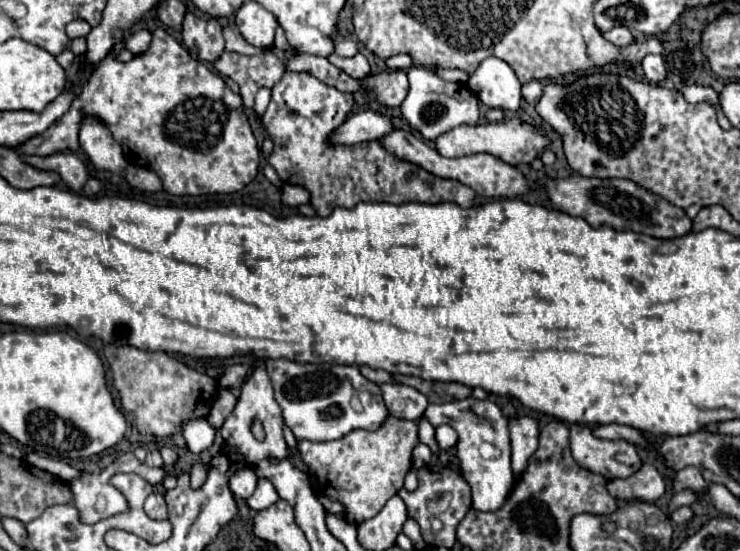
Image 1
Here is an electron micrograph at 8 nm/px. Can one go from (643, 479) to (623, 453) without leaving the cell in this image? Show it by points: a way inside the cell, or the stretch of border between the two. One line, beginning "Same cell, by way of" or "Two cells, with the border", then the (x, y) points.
Two cells, with the border (608, 481), (631, 477), (631, 475), (639, 471), (645, 462)

